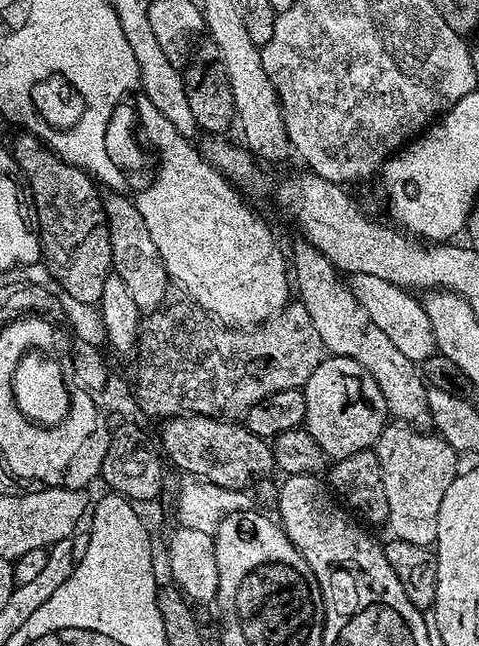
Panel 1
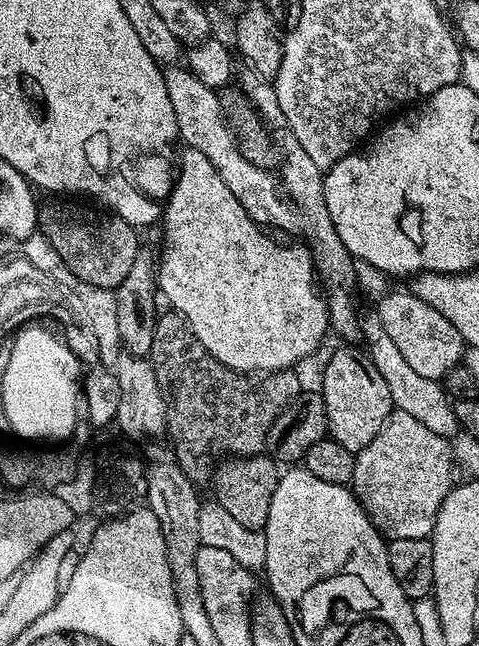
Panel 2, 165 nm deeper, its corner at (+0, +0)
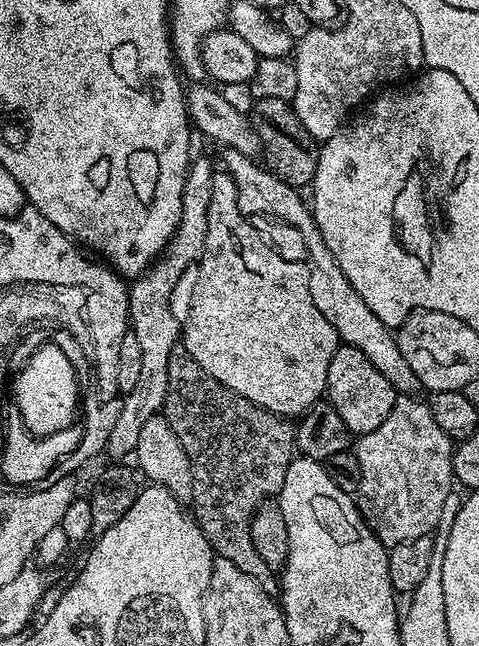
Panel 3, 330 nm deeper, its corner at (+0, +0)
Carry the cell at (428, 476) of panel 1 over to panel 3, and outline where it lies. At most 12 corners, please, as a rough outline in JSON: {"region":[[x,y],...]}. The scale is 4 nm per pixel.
{"region":[[397,395],[354,444],[354,494],[386,546],[432,536],[454,442]]}

